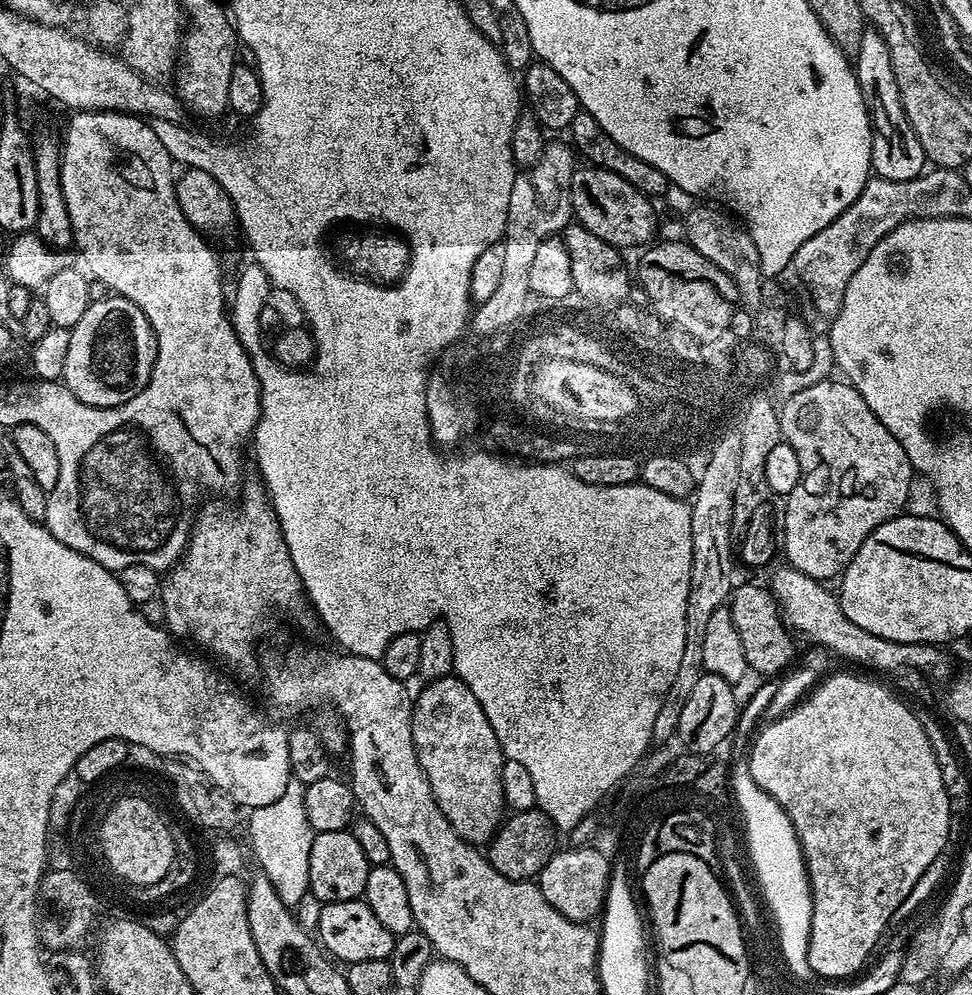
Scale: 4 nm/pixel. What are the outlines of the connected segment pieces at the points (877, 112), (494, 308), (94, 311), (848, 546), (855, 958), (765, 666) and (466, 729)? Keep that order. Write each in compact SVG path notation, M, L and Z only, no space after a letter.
M871 26L865 27L862 34L862 43L854 57L854 67L856 84L862 90L864 107L872 121L872 172L877 177L894 182L916 178L926 168L922 142L918 142L918 134L914 134L914 126L910 126L910 118L906 118L898 90L898 78L894 78L894 66L890 62L890 46L886 46L886 38L882 38L882 34Z
M549 143L544 149L542 158L533 168L525 168L516 173L516 181L510 190L510 206L502 237L504 250L502 282L498 282L496 293L475 309L476 324L474 326L478 332L496 330L525 311L524 303L530 300L528 275L538 246L542 246L542 242L553 239L557 234L563 233L564 227L573 223L570 182L576 173L578 160L573 149L567 143L564 144Z
M108 295L100 302L94 302L78 318L70 334L70 351L66 354L66 370L62 383L74 394L76 400L95 408L116 408L130 402L150 382L150 374L156 357L156 335L152 332L146 314L125 296Z
M829 378L818 382L814 386L806 386L806 390L795 392L793 396L787 397L787 399L783 401L783 404L784 408L782 406L779 409L783 439L794 448L794 453L798 456L798 462L801 463L801 476L798 484L794 486L793 492L786 496L784 514L782 517L782 525L784 524L782 556L784 552L785 558L788 559L785 561L787 561L790 567L794 570L798 570L802 574L806 574L810 578L814 578L817 582L832 582L843 573L844 567L850 562L850 558L854 558L854 554L858 554L858 546L862 546L862 542L866 542L866 538L874 529L878 526L882 526L882 522L892 520L895 516L901 515L901 513L905 511L904 503L907 502L908 491L912 488L914 469L912 463L908 461L906 450L902 450L896 433L886 430L886 426L882 426L882 422L876 417L874 410L870 410L870 406L866 406L862 394L858 394L856 387L845 382L843 379Z
M832 674L821 679L791 711L787 711L779 719L765 723L768 725L764 724L759 729L754 742L764 742L764 766L768 766L768 789L765 792L770 798L774 798L789 816L800 841L804 863L807 865L812 892L812 925L809 936L809 962L812 971L817 977L852 978L860 972L859 968L867 962L868 955L875 950L880 935L888 928L888 923L893 923L898 906L906 902L918 878L926 874L926 870L935 860L941 859L940 851L948 844L948 827L952 824L952 804L948 801L950 792L943 786L942 773L931 748L930 738L926 736L919 718L906 710L903 699L900 696L896 697L892 692L887 692L882 685L875 684L872 680L863 680L860 676L836 675Z
M744 584L735 589L730 597L734 626L738 626L738 638L742 638L742 650L748 667L763 674L780 674L792 660L793 633L784 622L779 603L767 587Z
M455 674L425 683L423 687L420 697L417 695L412 705L412 737L424 777L430 782L432 797L463 840L473 846L487 845L496 835L506 812L502 786L506 757L500 748L500 739L494 734L494 726L490 726L470 686L466 686L466 682L459 680Z

